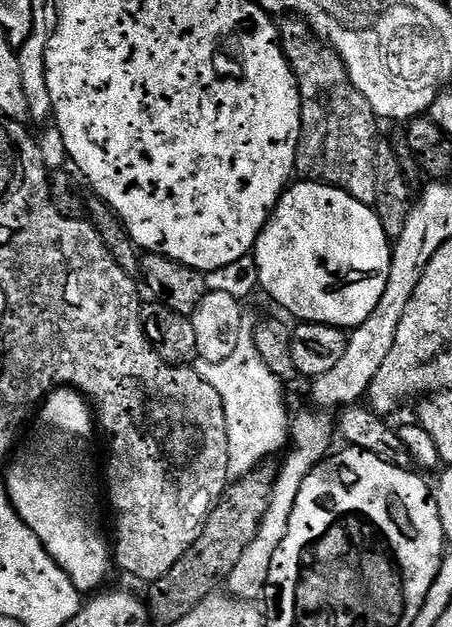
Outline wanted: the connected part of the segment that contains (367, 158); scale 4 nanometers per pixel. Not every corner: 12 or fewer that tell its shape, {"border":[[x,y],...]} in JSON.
{"border":[[305,20],[281,23],[307,182],[374,203],[372,104]]}

